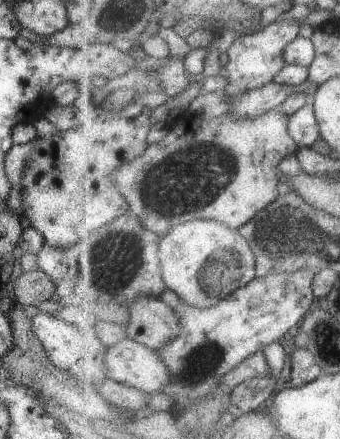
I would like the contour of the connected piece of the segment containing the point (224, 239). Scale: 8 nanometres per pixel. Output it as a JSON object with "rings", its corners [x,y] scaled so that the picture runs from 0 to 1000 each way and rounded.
{"rings":[[[559,503],[512,517],[482,535],[474,549],[474,588],[485,638],[497,658],[509,658],[538,677],[547,692],[585,702],[626,702],[653,683],[688,672],[706,656],[724,654],[756,633],[756,581],[744,558],[712,535],[703,522],[653,513],[647,503]]]}

